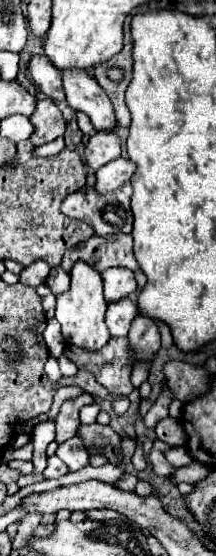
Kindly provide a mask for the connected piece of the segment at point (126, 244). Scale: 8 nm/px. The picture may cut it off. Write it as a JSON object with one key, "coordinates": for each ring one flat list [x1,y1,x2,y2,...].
{"coordinates":[[113,233,107,237,99,237,93,235,87,243,79,243,73,249,69,249,63,255,63,263,61,269,63,271,71,271,71,267,77,261,85,261,87,265,91,265,95,271,103,273,109,267,129,267,131,271,137,269,137,261,133,257,133,239,131,235,125,233]]}

